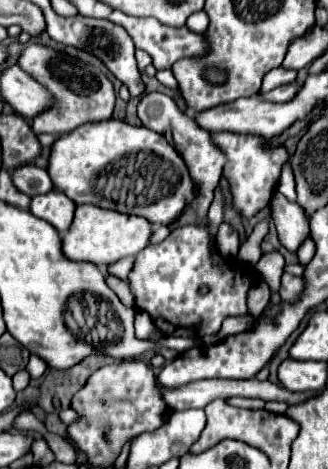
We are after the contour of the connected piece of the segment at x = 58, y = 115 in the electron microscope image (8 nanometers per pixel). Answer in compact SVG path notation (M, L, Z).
M30 44L22 52L18 64L32 74L40 84L44 84L54 96L56 96L56 106L48 110L46 114L40 114L38 118L32 120L32 128L36 134L66 134L84 122L102 122L112 116L114 110L114 88L112 82L94 66L78 62L66 54L54 52L46 46L40 44Z

